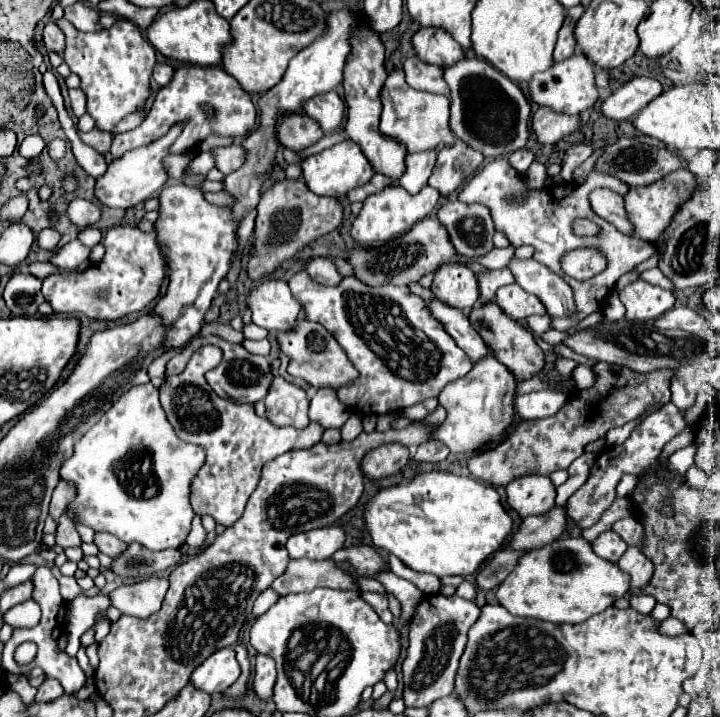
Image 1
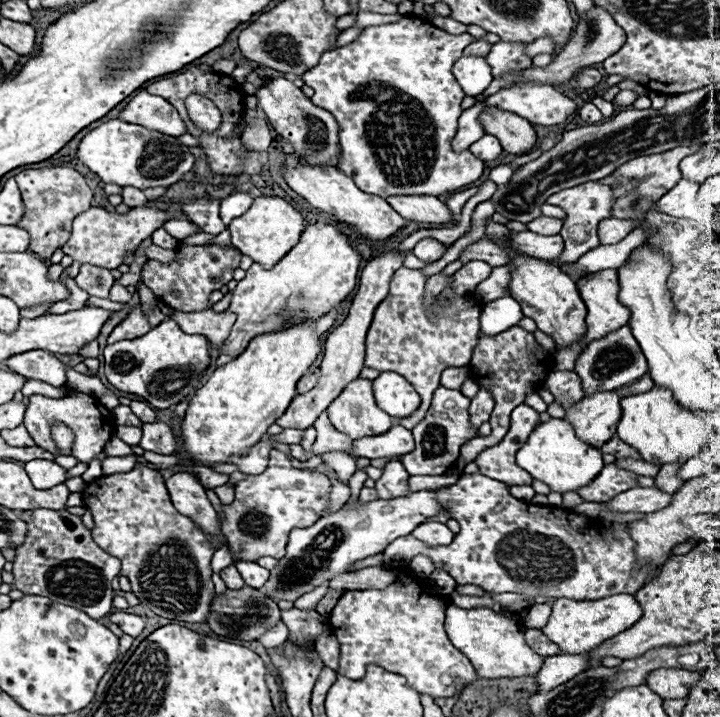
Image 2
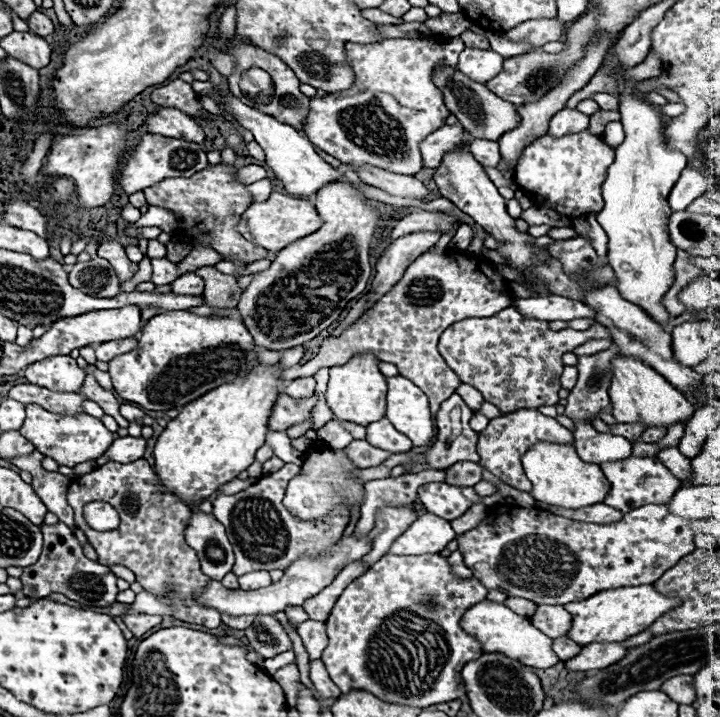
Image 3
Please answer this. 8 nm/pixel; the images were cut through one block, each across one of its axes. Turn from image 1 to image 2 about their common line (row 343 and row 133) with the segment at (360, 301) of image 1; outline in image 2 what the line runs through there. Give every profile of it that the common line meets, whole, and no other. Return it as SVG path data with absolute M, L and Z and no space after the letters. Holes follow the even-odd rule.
M402 18L400 22L394 22L394 24L384 24L384 26L370 26L370 28L364 28L364 32L350 44L342 46L342 48L336 48L336 50L330 50L330 52L324 52L322 54L322 60L318 62L318 66L314 66L310 72L306 72L304 82L308 86L312 86L316 92L312 96L312 102L324 110L328 110L338 126L340 126L340 132L338 132L338 144L340 144L340 160L338 160L338 168L342 168L342 172L346 172L356 184L358 188L362 188L364 192L374 192L376 196L396 196L396 194L434 194L434 196L440 196L440 194L446 194L446 192L454 192L474 180L478 180L482 176L482 170L484 170L484 164L482 160L478 160L476 156L472 156L468 150L462 152L462 154L454 154L450 152L450 140L454 138L454 132L458 128L458 116L462 114L462 100L464 100L464 92L462 88L458 88L456 80L454 80L454 74L450 72L454 60L458 60L462 56L462 50L466 48L466 44L470 40L476 40L472 38L470 34L460 34L460 36L454 36L454 34L448 34L436 26L432 26L430 22L422 20L422 18Z

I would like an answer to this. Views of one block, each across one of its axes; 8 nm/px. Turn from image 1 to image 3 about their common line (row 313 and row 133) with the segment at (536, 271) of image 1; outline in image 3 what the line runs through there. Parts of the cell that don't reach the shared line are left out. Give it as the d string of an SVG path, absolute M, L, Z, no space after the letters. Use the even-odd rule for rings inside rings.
M564 108L552 116L548 134L550 136L566 136L570 132L582 132L588 128L590 116L578 112L576 108Z

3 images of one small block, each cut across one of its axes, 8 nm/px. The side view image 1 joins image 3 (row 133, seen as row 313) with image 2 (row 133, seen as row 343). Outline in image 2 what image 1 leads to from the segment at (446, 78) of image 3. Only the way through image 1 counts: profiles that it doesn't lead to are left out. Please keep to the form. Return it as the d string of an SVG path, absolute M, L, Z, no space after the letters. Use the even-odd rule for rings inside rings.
M486 108L480 114L480 124L486 134L496 136L502 142L502 148L510 154L526 154L534 150L538 136L534 126L512 112L504 112L500 108Z

